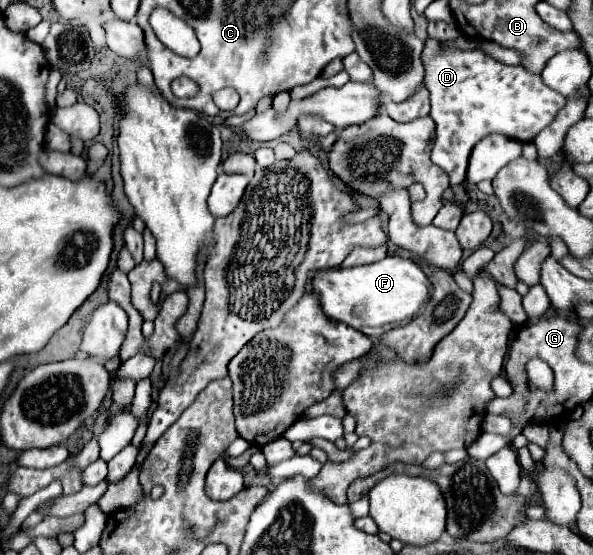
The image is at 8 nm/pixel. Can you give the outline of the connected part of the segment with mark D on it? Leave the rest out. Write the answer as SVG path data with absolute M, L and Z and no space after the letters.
M427 39L425 49L423 49L423 65L427 67L425 71L425 83L431 93L431 117L437 123L437 137L433 143L431 159L437 163L451 179L451 185L463 183L467 165L469 165L469 155L473 147L489 133L505 133L507 137L527 143L531 141L541 129L545 129L557 111L565 105L563 95L557 91L549 89L543 81L541 75L531 75L527 73L521 65L511 67L503 65L491 57L487 57L483 51L439 51L439 41Z

